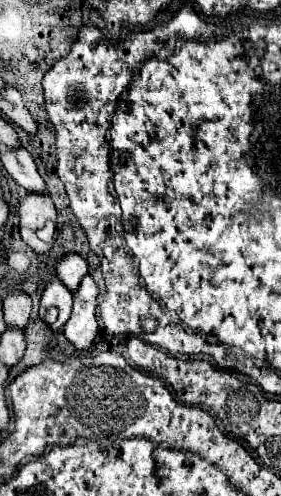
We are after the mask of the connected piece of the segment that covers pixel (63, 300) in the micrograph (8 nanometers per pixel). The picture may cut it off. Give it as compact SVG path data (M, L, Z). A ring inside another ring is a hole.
M51 278L43 296L41 296L41 306L39 306L39 316L43 322L47 322L47 310L49 308L57 308L57 320L51 326L53 332L61 332L65 322L69 320L71 314L71 304L73 304L73 296L69 294L69 290L59 282L59 278Z

